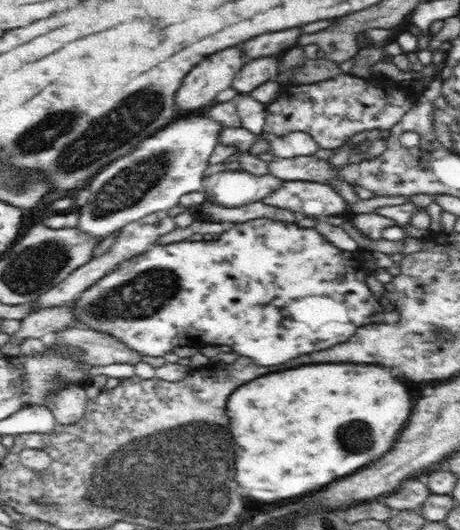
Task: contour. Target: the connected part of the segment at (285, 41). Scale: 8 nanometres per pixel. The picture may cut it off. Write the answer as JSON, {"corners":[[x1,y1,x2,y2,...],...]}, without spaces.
{"corners":[[290,28,290,30,282,30,282,32,270,32,270,34,256,36,242,44,244,54,248,54,248,62,254,58,264,58,268,54,278,54,280,50,290,48,298,36,302,36,300,28]]}

